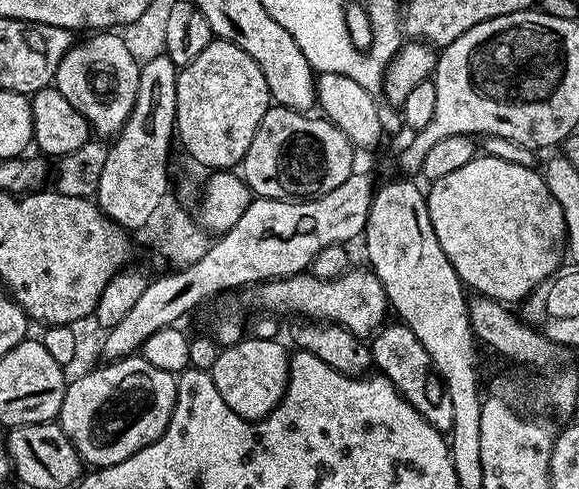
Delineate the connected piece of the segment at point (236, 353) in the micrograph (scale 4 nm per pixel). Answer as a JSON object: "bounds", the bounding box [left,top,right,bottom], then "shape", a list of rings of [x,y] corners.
{"bounds":[210,337,290,421],"shape":[[[244,337],[218,352],[210,373],[217,393],[221,393],[221,401],[242,419],[254,421],[265,418],[283,400],[290,368],[289,351],[277,340]]]}

